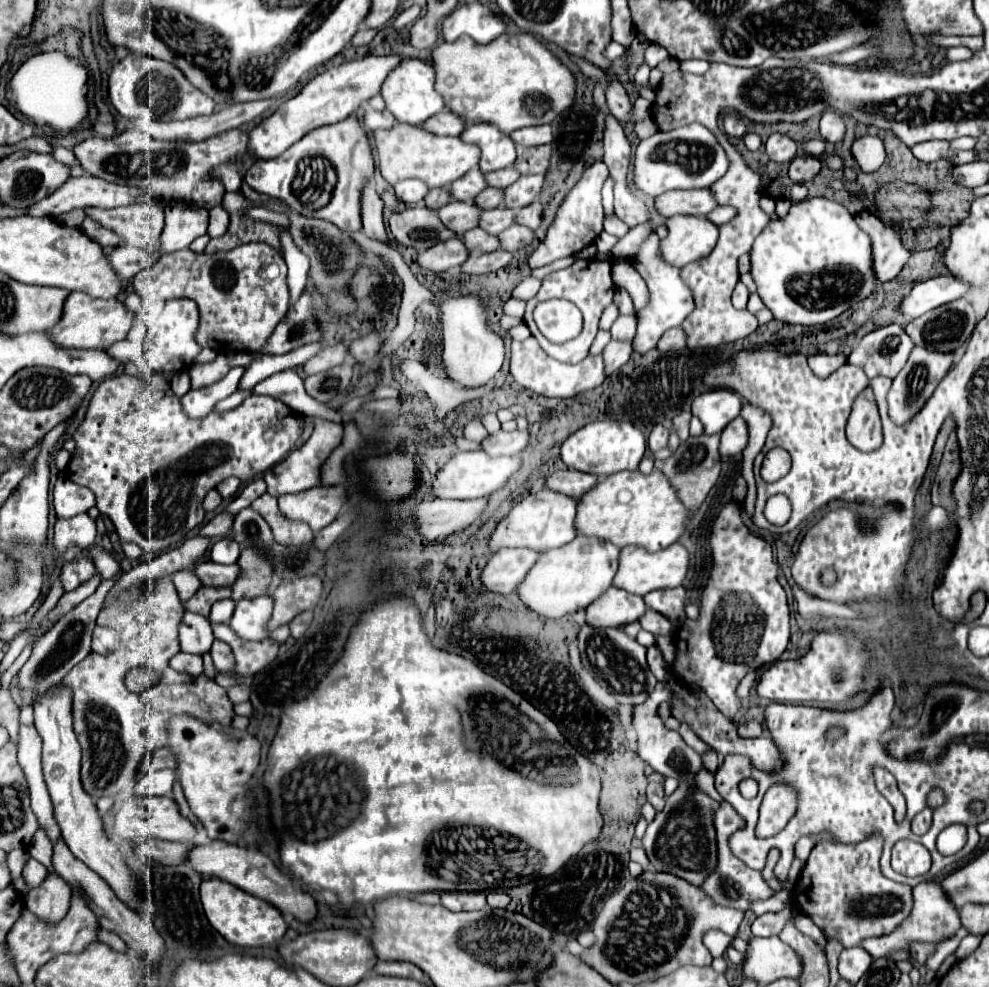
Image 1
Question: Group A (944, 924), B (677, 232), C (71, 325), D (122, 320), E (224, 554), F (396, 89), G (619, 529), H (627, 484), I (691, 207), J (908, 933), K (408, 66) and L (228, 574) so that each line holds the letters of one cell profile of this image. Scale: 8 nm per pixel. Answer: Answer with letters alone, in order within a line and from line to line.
A J
B
C D
E
F K
G H
I
L

